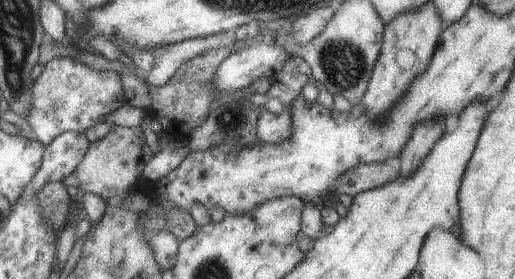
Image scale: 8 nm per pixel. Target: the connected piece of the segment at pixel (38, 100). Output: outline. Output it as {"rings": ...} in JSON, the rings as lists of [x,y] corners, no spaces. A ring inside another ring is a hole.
{"rings":[[[70,56],[51,59],[31,88],[33,106],[27,114],[31,130],[37,140],[48,147],[64,132],[87,134],[93,124],[102,121],[111,112],[127,103],[119,74],[113,70],[97,71]]]}

